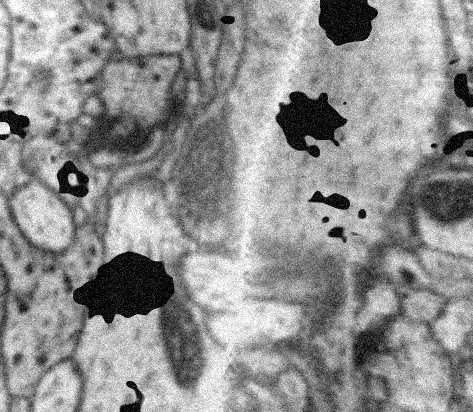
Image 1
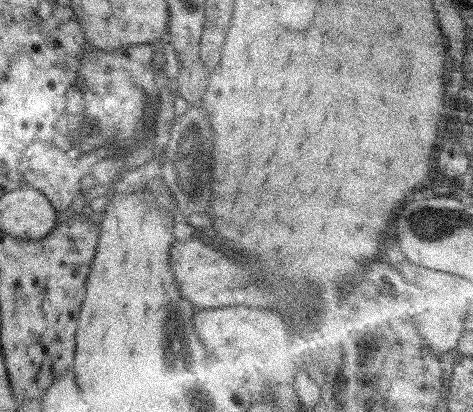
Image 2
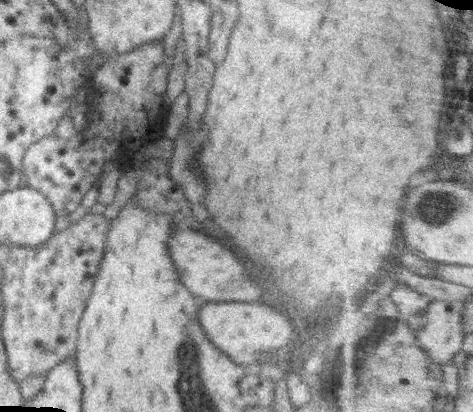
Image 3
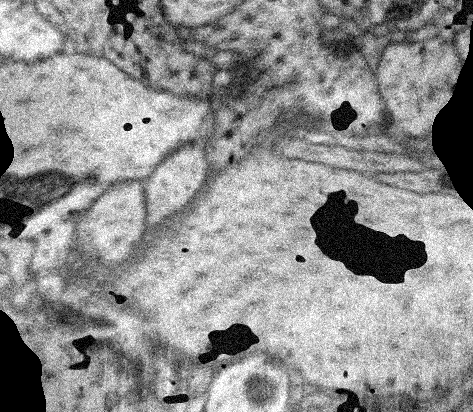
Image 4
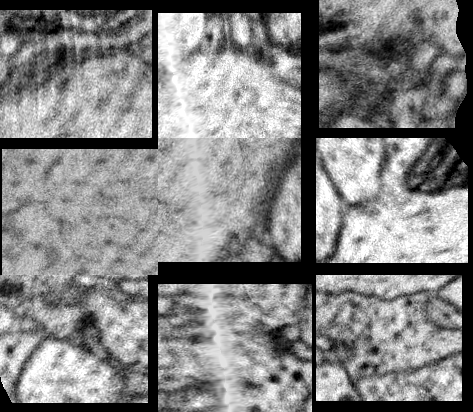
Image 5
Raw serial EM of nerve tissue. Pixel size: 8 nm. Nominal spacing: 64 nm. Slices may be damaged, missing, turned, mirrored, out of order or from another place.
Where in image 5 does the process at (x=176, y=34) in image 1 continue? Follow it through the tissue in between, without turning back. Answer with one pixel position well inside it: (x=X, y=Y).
(x=58, y=382)

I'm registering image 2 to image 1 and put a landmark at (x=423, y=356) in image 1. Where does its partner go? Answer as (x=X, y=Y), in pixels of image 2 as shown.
(x=415, y=351)

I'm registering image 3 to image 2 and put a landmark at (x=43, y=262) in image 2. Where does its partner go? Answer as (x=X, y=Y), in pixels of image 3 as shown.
(x=48, y=266)

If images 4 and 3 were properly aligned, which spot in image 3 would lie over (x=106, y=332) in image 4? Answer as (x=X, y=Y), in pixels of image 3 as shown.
(x=347, y=349)

